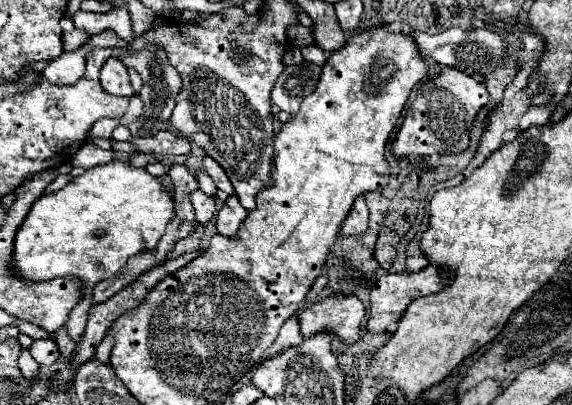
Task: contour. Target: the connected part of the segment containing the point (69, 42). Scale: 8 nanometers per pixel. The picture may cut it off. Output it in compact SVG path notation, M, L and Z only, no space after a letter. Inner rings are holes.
M76 28L72 32L66 32L64 34L64 50L74 50L78 46L82 46L86 40L88 40L88 32L84 32L82 28Z

